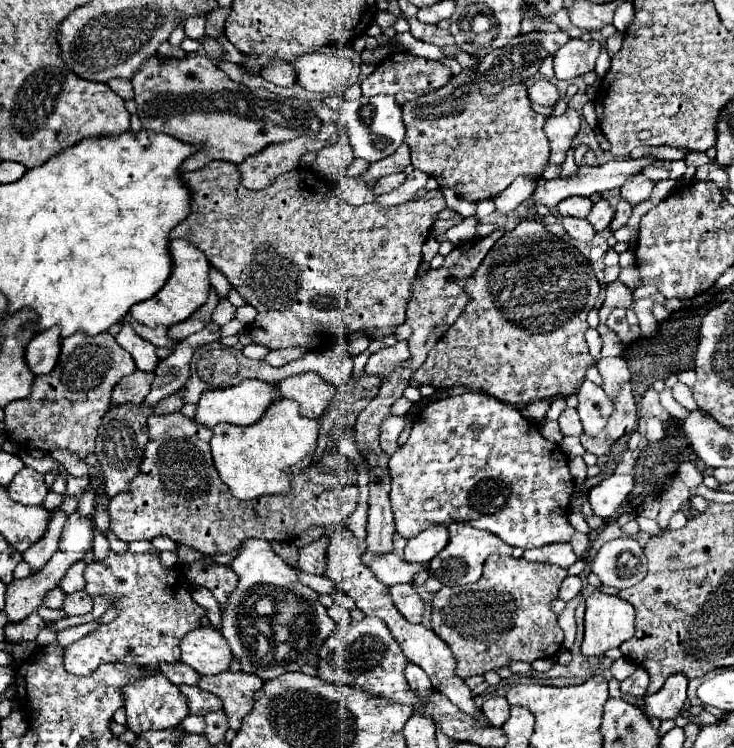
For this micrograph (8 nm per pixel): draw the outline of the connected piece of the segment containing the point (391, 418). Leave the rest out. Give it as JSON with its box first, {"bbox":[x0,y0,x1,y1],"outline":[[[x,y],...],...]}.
{"bbox":[380,415,406,455],"outline":[[[388,415],[382,425],[380,425],[380,447],[392,455],[398,449],[398,437],[406,427],[406,415],[396,417],[396,415]]]}

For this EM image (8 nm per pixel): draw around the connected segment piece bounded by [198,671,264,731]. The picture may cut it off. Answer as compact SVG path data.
M224 671L212 677L202 675L198 681L200 689L206 689L224 701L228 713L228 723L232 729L240 729L240 721L252 709L252 695L262 687L262 679L254 673L244 671Z

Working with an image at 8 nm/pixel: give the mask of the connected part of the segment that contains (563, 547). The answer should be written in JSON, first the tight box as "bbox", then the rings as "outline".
{"bbox":[524,543,578,569],"outline":[[[550,543],[546,547],[536,547],[524,551],[526,561],[540,561],[540,563],[550,563],[568,569],[572,563],[578,561],[576,553],[572,551],[570,543]]]}

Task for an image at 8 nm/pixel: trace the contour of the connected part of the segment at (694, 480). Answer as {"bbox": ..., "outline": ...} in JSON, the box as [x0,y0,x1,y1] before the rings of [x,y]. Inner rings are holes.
{"bbox":[678,463,702,497],"outline":[[[682,463],[678,473],[678,477],[690,487],[690,497],[696,496],[696,487],[702,483],[702,475],[698,473],[698,469],[692,463]]]}

